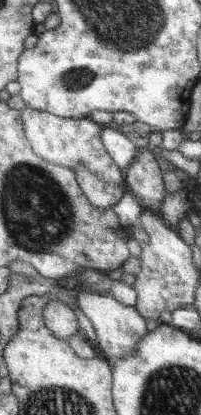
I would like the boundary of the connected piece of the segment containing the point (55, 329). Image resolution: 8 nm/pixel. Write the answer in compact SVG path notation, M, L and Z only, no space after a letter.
M57 300L49 301L43 306L42 322L57 338L67 341L78 334L80 328L71 306Z

